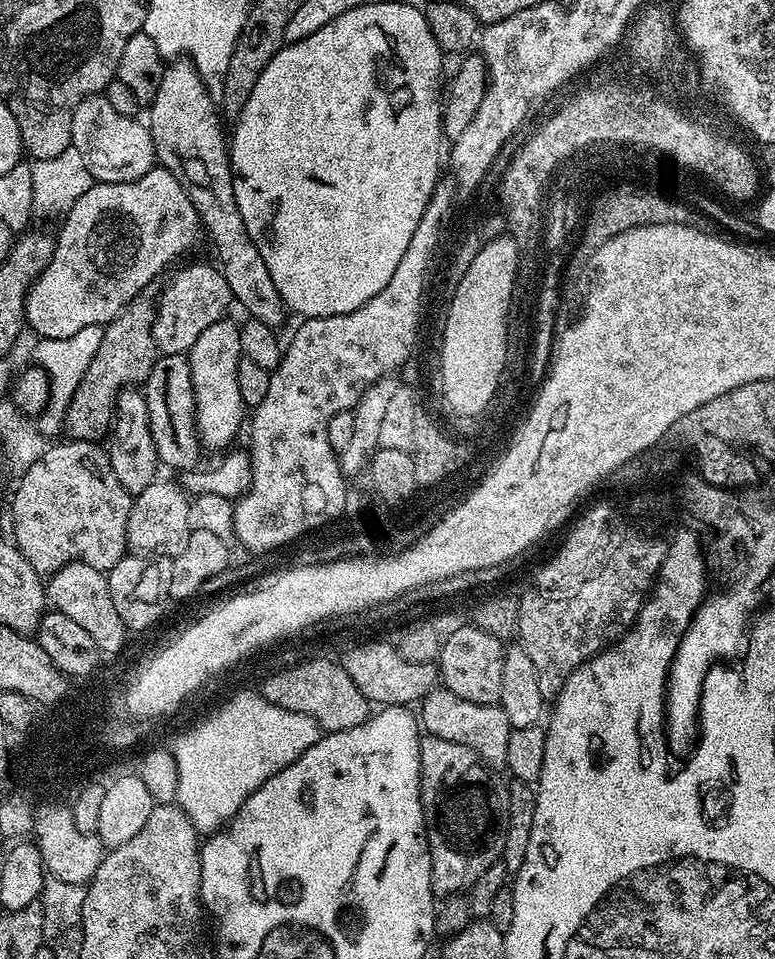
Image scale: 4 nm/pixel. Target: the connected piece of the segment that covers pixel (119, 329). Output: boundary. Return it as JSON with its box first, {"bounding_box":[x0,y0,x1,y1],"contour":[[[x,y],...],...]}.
{"bounding_box":[63,290,158,442],"contour":[[[145,290],[135,296],[109,324],[103,325],[102,344],[65,410],[63,431],[71,439],[96,442],[101,439],[99,436],[107,437],[116,414],[118,394],[129,386],[143,385],[150,374],[158,355],[152,333],[158,304],[150,293]]]}

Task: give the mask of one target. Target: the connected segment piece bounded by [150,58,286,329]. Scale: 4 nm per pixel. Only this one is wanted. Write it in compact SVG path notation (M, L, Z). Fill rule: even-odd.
M176 58L165 67L162 74L162 83L158 85L158 94L154 94L154 102L150 105L152 120L150 119L150 131L152 145L156 151L159 167L170 170L174 178L186 190L186 194L192 199L192 205L198 215L203 231L208 232L212 239L212 248L216 251L215 263L220 273L226 278L226 286L230 286L230 294L233 301L248 311L247 315L258 322L266 322L266 326L279 329L284 320L286 309L284 299L278 294L274 286L274 278L270 278L270 270L266 270L266 262L262 262L262 254L258 254L258 246L250 239L246 230L246 222L242 222L242 214L238 210L238 202L234 198L234 186L232 185L232 166L230 163L230 148L226 143L226 132L220 129L221 113L218 111L217 101L206 90L198 70L187 58Z

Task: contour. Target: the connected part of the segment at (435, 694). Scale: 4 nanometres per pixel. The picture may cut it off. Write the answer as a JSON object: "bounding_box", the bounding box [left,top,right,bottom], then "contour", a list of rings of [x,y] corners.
{"bounding_box":[418,686,512,770],"contour":[[[437,686],[431,688],[431,690],[424,695],[424,699],[419,701],[418,709],[419,708],[418,720],[427,735],[446,738],[446,742],[458,742],[458,746],[470,746],[470,750],[474,750],[474,754],[478,754],[480,759],[493,770],[499,770],[499,768],[503,769],[505,767],[506,745],[510,742],[512,727],[504,711],[500,709],[499,703],[478,704],[476,702],[466,702],[462,698],[458,698],[458,694],[454,694],[454,690]]]}

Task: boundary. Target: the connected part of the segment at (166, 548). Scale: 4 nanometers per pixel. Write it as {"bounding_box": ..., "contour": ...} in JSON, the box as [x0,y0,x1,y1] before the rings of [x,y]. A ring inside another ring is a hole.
{"bounding_box":[126,478,193,558],"contour":[[[158,478],[146,490],[135,493],[130,510],[130,522],[126,522],[128,547],[136,554],[159,554],[175,558],[186,550],[186,542],[193,532],[189,523],[190,496],[174,479]]]}

